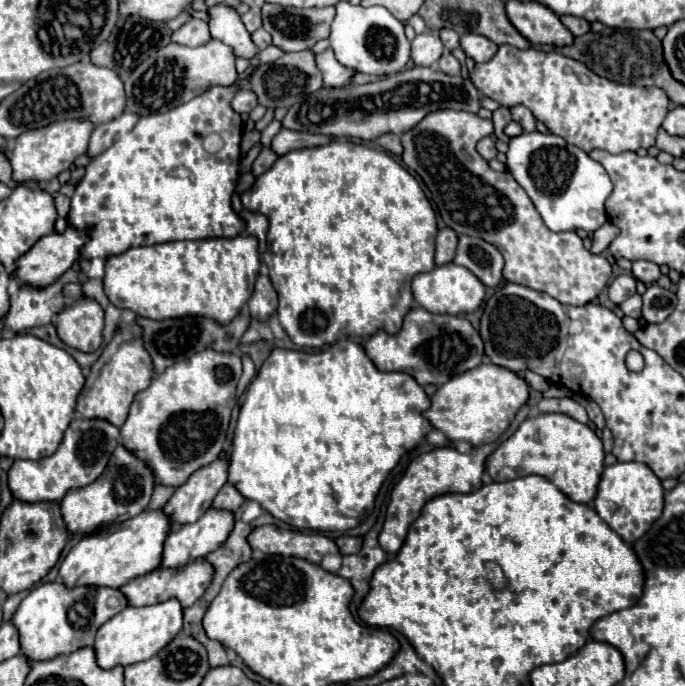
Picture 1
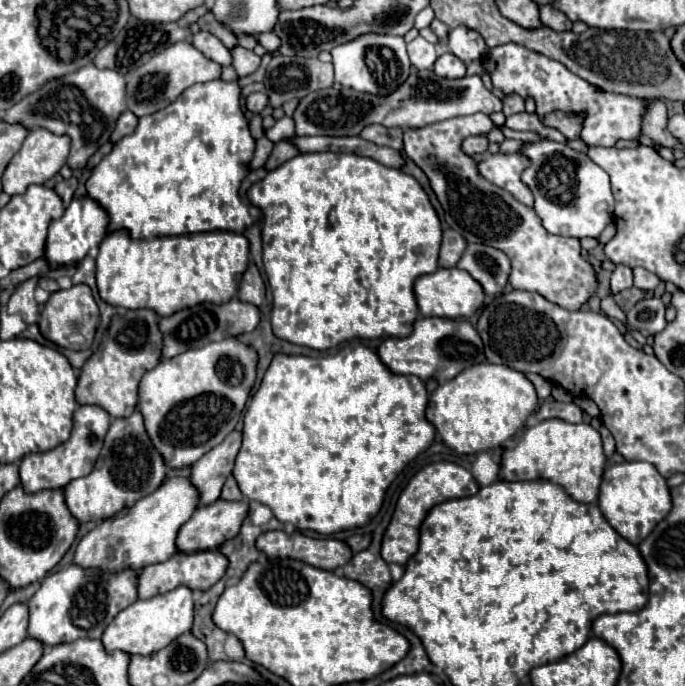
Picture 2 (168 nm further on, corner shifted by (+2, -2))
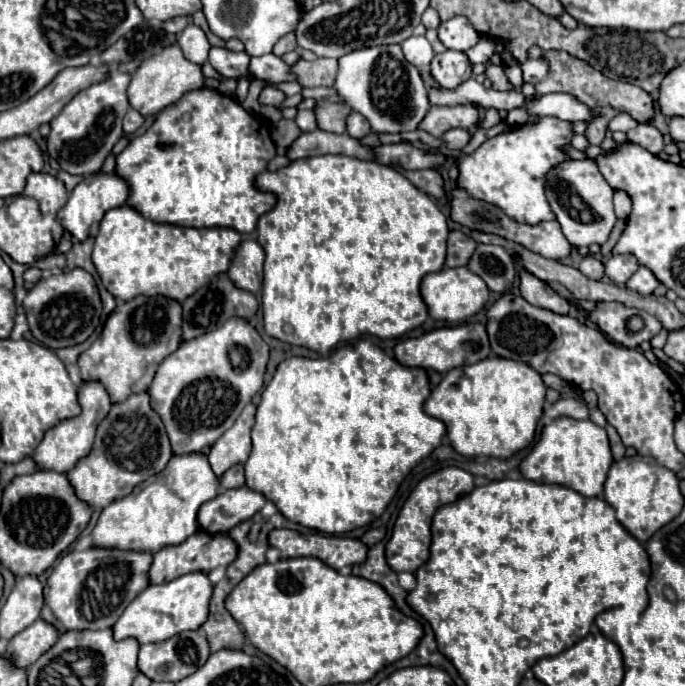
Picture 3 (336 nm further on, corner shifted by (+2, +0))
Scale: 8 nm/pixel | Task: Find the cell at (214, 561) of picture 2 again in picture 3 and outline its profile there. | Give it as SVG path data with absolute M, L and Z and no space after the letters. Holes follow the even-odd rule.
M198 530L196 534L192 534L190 538L186 538L182 544L178 546L168 546L162 548L160 552L154 554L154 562L150 568L150 582L152 584L162 584L162 582L170 582L178 576L184 576L188 572L210 572L218 566L228 566L238 554L238 546L234 546L234 540L222 532L222 534L208 534L204 530Z

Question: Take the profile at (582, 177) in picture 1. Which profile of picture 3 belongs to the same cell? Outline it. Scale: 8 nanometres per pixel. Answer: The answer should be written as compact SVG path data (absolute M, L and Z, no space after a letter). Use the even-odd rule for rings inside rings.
M570 160L560 164L548 174L546 196L562 226L564 236L576 248L590 244L604 244L616 224L616 214L612 206L612 188L602 178L594 160Z

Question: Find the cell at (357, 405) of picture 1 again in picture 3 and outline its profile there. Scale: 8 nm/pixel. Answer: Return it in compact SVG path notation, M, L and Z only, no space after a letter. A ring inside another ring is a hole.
M356 340L350 342L342 348L338 348L334 354L330 354L328 358L288 358L284 360L272 382L266 386L266 390L262 392L262 402L258 404L258 412L256 412L256 424L252 428L252 452L246 460L246 486L250 486L256 492L262 492L268 500L272 500L278 510L292 522L326 532L326 534L344 534L350 532L354 528L362 528L366 524L370 524L374 518L382 516L382 512L386 510L386 506L390 504L390 500L394 498L396 490L400 488L400 484L404 482L404 478L408 476L408 472L422 462L434 448L440 446L442 436L446 434L446 426L428 416L424 412L424 402L430 396L430 382L428 382L428 374L424 368L410 368L400 364L396 358L388 356L382 348L378 348L374 342L370 340Z

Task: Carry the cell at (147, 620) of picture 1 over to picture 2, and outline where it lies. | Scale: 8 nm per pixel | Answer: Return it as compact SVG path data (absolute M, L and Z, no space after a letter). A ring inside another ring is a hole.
M180 586L172 592L154 596L150 600L136 600L108 624L108 628L102 634L102 644L104 644L106 652L122 650L130 656L134 656L134 654L150 656L150 654L166 648L174 638L178 638L180 634L184 634L192 628L192 612L194 612L192 590L186 586Z

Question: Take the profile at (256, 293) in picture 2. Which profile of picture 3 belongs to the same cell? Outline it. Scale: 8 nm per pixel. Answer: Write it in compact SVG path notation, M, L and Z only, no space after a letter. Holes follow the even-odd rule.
M242 240L230 262L228 276L238 288L258 292L262 286L262 264L262 246L258 246L256 240Z

